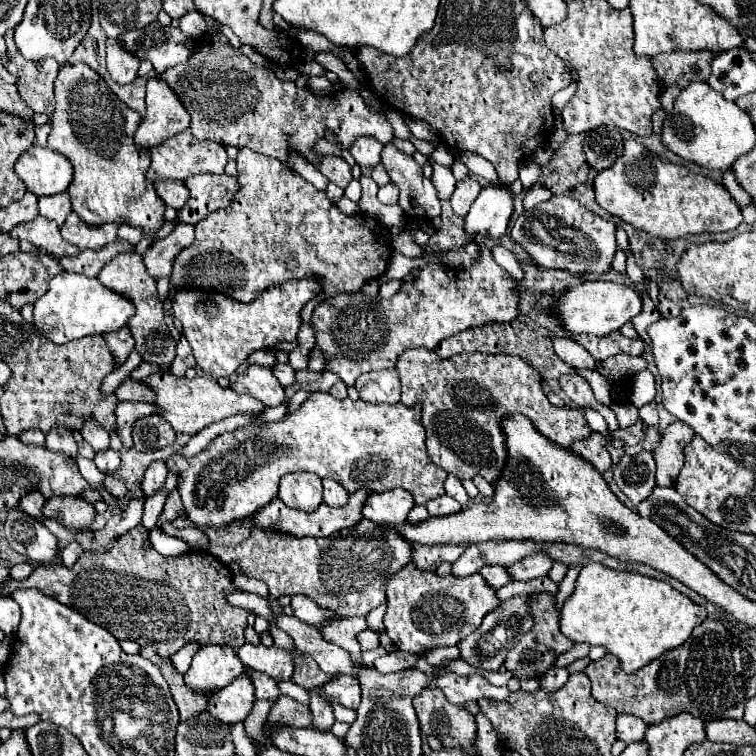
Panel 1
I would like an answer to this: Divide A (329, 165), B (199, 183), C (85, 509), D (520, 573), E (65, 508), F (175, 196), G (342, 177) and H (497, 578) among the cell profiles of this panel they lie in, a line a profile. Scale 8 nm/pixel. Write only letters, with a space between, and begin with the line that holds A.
A G
B
C E
D
F
H

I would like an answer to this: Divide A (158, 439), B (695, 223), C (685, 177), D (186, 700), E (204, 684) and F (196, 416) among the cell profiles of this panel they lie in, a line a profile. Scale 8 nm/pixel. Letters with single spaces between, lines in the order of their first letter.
A
B C
D
E
F

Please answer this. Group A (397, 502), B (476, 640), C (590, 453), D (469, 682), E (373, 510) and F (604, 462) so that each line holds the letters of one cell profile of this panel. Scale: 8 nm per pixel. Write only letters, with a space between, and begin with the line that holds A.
A E
B
C F
D

